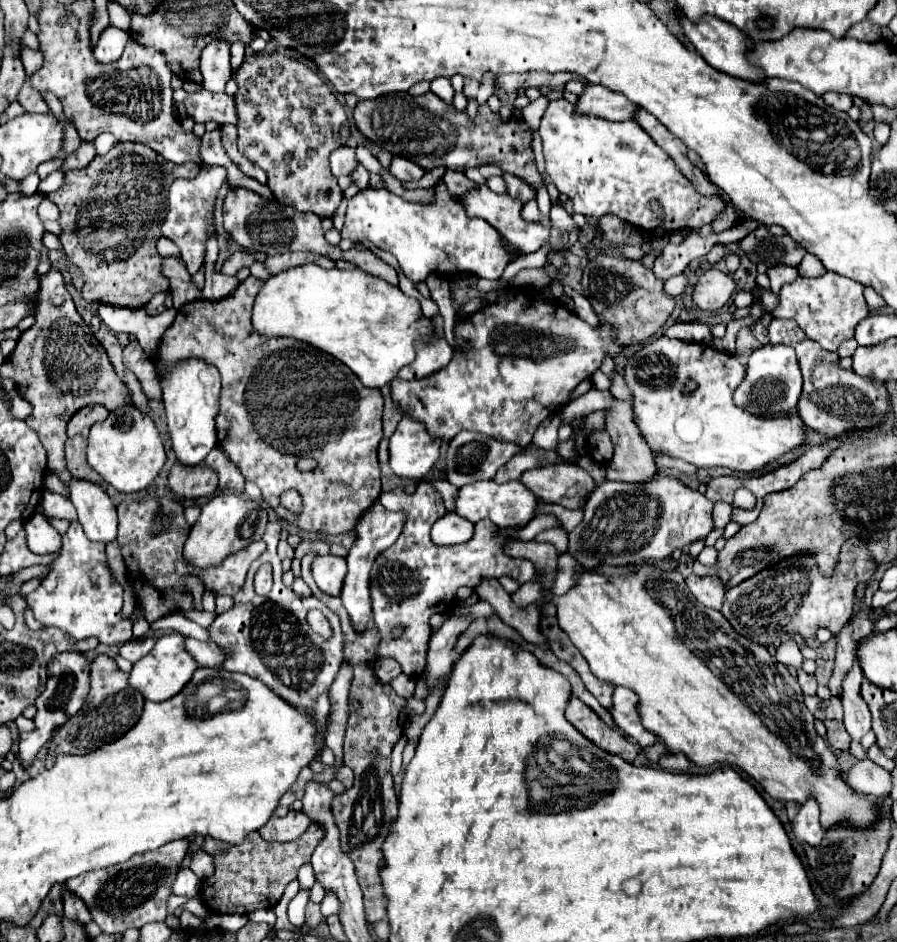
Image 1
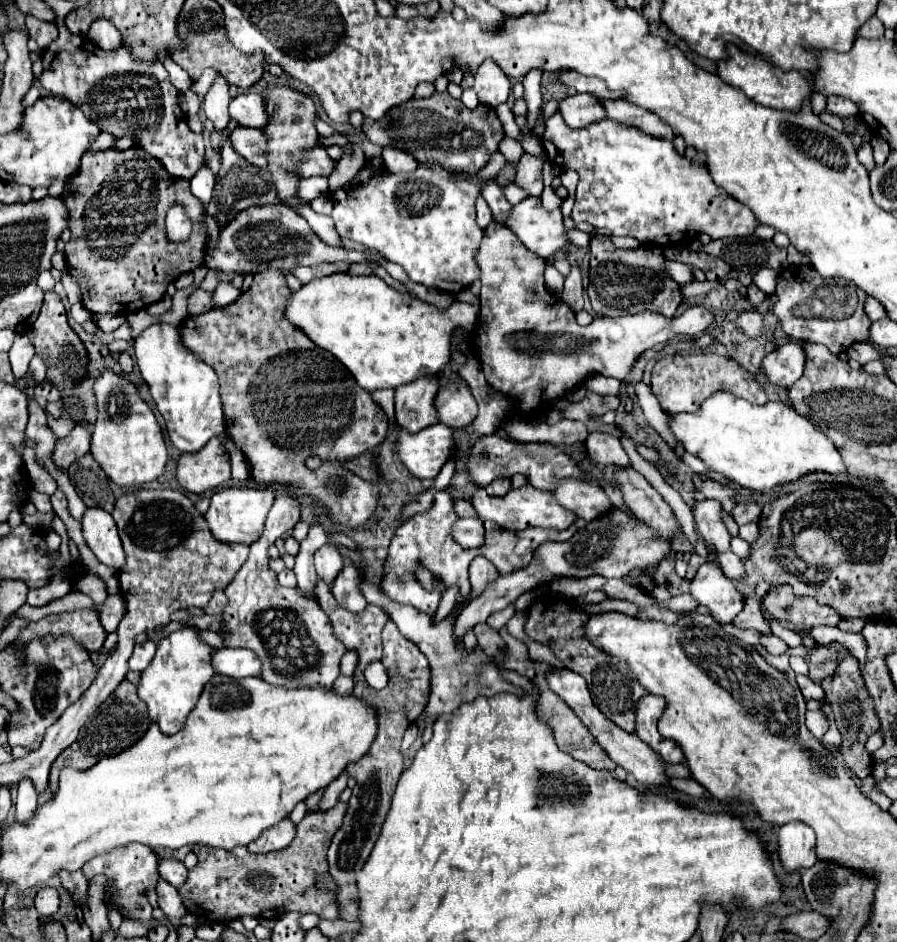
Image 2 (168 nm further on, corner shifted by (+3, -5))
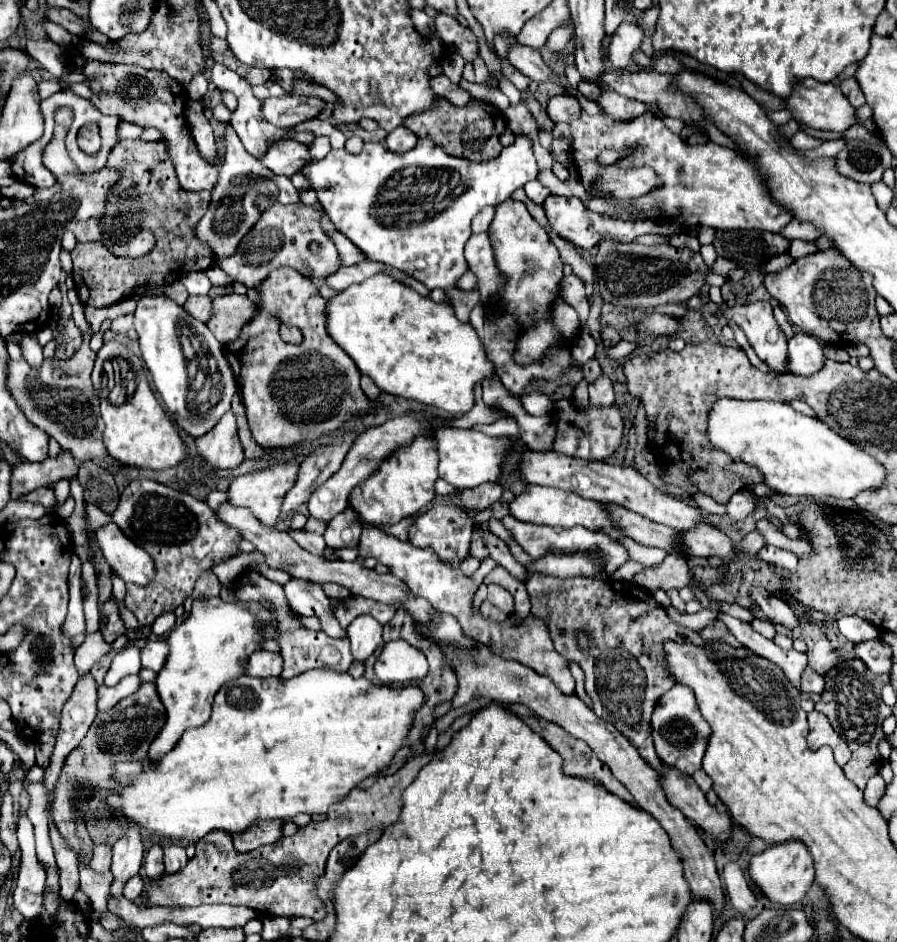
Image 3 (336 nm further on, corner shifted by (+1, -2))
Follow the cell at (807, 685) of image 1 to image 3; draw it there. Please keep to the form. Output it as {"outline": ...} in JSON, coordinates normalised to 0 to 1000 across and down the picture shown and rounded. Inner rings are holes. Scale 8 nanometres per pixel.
{"outline":[[[899,709],[894,713],[894,735],[910,735],[914,737],[919,732],[919,720],[907,713],[905,709]]]}

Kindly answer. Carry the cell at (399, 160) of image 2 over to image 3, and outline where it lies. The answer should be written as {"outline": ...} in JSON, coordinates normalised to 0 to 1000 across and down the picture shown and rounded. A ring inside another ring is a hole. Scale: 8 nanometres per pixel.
{"outline":[[[444,134],[441,138],[437,138],[437,140],[433,142],[433,146],[430,146],[433,157],[435,157],[437,161],[444,161],[444,163],[455,161],[457,157],[462,157],[464,149],[466,149],[466,146],[462,144],[462,140],[457,140],[455,136],[448,136],[448,134]]]}

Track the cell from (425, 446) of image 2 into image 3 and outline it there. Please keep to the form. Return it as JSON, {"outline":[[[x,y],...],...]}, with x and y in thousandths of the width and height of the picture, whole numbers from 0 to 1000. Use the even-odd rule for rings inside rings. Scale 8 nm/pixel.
{"outline":[[[491,454],[484,456],[484,467],[491,484],[491,507],[497,512],[506,514],[511,520],[528,518],[540,512],[557,512],[560,503],[560,490],[562,484],[566,484],[575,471],[575,465],[571,463],[557,463],[557,465],[546,465],[537,459],[531,456],[515,456],[515,454]]]}

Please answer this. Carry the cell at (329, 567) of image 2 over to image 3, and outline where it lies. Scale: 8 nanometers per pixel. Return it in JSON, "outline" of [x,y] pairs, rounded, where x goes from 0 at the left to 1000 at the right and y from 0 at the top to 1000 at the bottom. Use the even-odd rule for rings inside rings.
{"outline":[[[321,561],[321,567],[326,569],[326,573],[330,573],[334,582],[339,582],[346,588],[361,588],[363,584],[363,575],[357,567],[348,567],[341,563],[328,563],[328,561]]]}

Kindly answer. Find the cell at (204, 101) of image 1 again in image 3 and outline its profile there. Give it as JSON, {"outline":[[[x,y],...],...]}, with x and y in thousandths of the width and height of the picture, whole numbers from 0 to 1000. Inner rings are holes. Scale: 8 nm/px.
{"outline":[[[314,102],[314,104],[297,104],[292,110],[292,119],[297,127],[310,136],[328,136],[334,130],[355,125],[363,115],[363,108],[355,102]]]}

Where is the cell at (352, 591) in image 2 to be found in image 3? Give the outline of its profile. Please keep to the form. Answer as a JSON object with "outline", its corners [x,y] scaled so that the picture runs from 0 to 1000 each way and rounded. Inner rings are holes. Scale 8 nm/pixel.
{"outline":[[[361,620],[359,622],[359,626],[366,631],[366,635],[388,635],[390,633],[390,626],[386,626],[386,624],[381,624],[379,620]]]}

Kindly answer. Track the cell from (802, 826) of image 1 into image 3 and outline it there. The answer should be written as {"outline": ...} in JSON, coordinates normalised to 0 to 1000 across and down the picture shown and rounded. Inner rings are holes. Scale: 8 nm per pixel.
{"outline":[[[876,894],[876,896],[867,896],[867,898],[858,898],[856,902],[852,902],[849,907],[841,909],[836,913],[836,932],[843,938],[843,943],[863,960],[872,960],[872,962],[881,962],[892,958],[901,943],[907,936],[907,919],[905,919],[905,909],[901,907],[899,898],[894,894]]]}

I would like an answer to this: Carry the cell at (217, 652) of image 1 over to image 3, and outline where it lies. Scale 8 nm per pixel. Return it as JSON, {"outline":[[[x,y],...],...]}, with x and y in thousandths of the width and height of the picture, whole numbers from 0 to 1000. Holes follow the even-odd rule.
{"outline":[[[299,690],[283,692],[274,705],[274,715],[290,718],[290,720],[312,718],[314,715],[314,696],[299,692]]]}

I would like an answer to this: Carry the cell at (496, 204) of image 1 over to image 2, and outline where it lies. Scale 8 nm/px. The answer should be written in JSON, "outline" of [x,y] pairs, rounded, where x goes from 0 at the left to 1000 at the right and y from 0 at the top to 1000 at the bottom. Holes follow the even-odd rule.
{"outline":[[[589,209],[573,218],[566,224],[562,241],[566,241],[591,266],[606,275],[633,258],[624,222],[613,226],[606,224],[602,209]]]}

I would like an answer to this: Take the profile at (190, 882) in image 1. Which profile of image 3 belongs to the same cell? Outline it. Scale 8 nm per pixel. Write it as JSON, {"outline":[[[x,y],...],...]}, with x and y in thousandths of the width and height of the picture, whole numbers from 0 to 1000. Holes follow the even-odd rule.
{"outline":[[[185,896],[183,898],[183,921],[187,928],[198,926],[201,921],[205,921],[210,915],[207,904],[201,896]]]}

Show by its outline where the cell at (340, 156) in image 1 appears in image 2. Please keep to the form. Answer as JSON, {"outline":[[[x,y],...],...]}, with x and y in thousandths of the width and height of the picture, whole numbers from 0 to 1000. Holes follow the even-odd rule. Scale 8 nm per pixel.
{"outline":[[[352,156],[350,160],[343,162],[343,167],[334,173],[330,182],[334,182],[334,188],[368,188],[370,182],[375,179],[375,171],[363,162],[361,156]]]}

